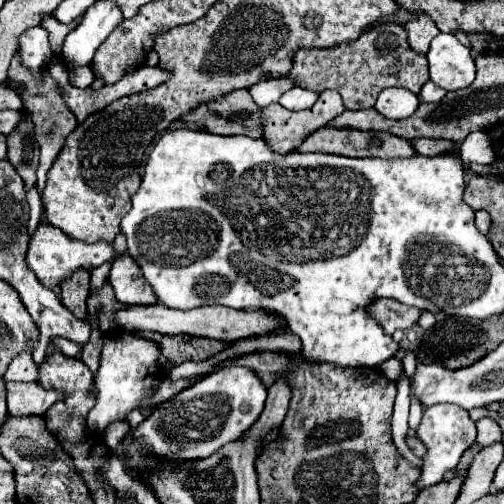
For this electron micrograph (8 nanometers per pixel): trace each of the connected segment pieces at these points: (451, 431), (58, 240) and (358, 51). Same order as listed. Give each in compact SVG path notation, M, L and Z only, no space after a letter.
M447 403L427 407L423 413L423 419L417 427L417 437L427 447L427 455L423 457L423 475L419 479L421 489L443 481L443 475L459 463L463 451L475 441L475 435L477 435L475 423L469 419L469 413L465 409L461 409L457 405L447 405Z
M39 223L37 229L33 231L31 239L29 239L29 251L27 251L27 267L37 275L37 279L49 287L49 289L57 289L59 283L63 283L63 279L67 279L67 275L75 273L77 269L85 267L85 269L93 269L99 267L101 263L113 259L113 247L107 241L97 241L97 243L83 243L77 239L67 237L63 231L59 231L59 227L53 227L49 223Z
M381 23L381 25L371 27L357 41L351 41L351 43L341 43L341 45L331 47L331 49L299 49L293 57L291 71L287 75L283 75L281 79L285 79L285 77L295 79L297 87L311 89L315 93L323 93L325 89L339 91L343 97L345 109L369 109L375 105L377 95L387 87L405 87L413 93L419 93L423 83L429 81L429 67L427 67L425 55L411 51L411 47L407 43L407 33L401 25Z

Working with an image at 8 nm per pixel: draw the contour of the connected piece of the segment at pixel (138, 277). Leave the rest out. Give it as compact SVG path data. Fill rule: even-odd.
M119 255L113 261L109 283L115 291L115 299L125 305L153 305L157 301L153 289L145 281L139 265L127 255Z

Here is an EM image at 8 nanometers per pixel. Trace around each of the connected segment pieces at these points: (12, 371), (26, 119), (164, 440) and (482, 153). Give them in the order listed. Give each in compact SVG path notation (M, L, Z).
M27 341L27 347L23 347L23 351L11 361L5 377L17 381L37 381L37 365L33 361L33 341Z
M21 111L21 121L11 135L7 135L7 159L15 165L17 173L23 177L25 187L35 185L35 171L39 165L39 143L35 139L35 125L31 123L29 111Z
M223 367L205 377L195 385L183 389L171 401L153 409L151 415L135 429L139 445L145 445L155 457L175 459L199 459L213 455L219 447L247 431L261 415L267 399L267 389L261 379L249 367Z
M485 133L467 135L467 139L459 145L459 153L463 157L465 167L469 163L489 163L489 157L495 157L491 141Z

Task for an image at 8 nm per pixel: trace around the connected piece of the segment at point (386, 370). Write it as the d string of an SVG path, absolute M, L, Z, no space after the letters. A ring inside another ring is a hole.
M391 357L391 359L383 361L381 365L377 365L377 369L379 369L387 379L395 381L395 379L399 377L399 371L401 371L401 361L395 359L395 357Z

